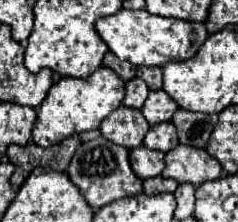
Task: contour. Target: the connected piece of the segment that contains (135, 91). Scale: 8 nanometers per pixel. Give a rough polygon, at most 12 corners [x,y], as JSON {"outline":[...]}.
{"outline":[[135,77],[125,85],[123,105],[141,109],[149,87]]}

